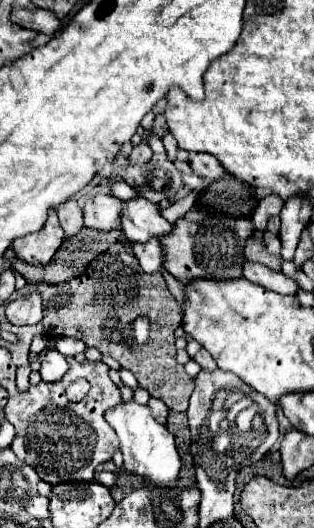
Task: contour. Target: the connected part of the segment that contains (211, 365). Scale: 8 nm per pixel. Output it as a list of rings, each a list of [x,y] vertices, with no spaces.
[[[201,348],[201,350],[197,352],[195,362],[197,362],[197,364],[201,364],[201,368],[205,368],[205,370],[217,370],[217,364],[215,364],[213,356],[211,356],[205,348]]]

